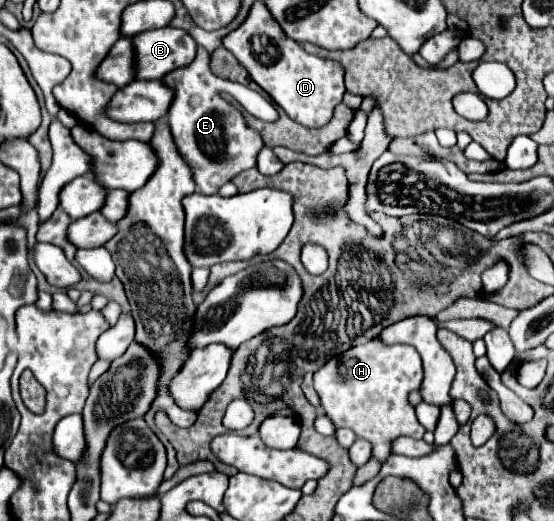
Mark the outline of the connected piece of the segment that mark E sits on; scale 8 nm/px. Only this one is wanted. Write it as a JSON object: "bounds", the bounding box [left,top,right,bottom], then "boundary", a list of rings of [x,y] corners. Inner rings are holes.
{"bounds":[164,46,264,194],"boundary":[[[198,46],[198,54],[192,64],[170,72],[164,82],[176,92],[168,112],[168,126],[180,156],[192,168],[192,178],[200,194],[218,194],[220,186],[240,172],[256,166],[256,156],[264,148],[264,140],[258,130],[246,124],[236,106],[224,98],[214,98],[212,92],[208,92],[208,52],[202,46]]]}

